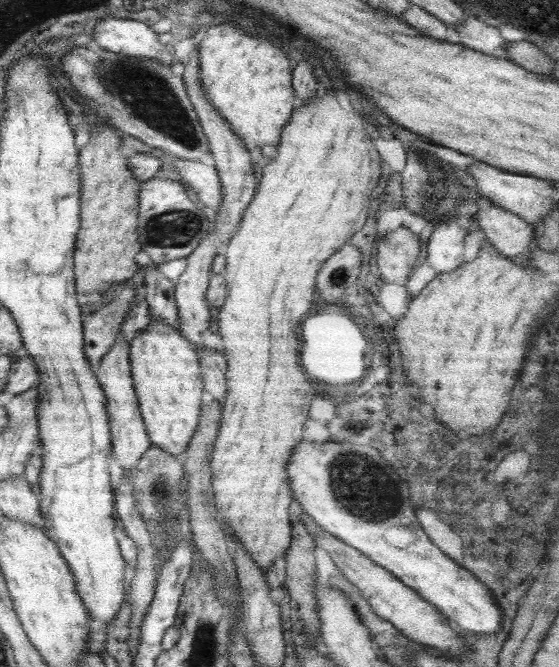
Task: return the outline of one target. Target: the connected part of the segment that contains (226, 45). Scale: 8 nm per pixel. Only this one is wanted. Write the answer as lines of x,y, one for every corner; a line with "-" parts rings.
235,24
207,26
207,31
197,46
198,77
204,97
227,123
231,132
241,140
243,146
251,151
262,146
276,146
283,126
293,111
293,90
289,84
291,66
285,54
267,40
255,40
239,30

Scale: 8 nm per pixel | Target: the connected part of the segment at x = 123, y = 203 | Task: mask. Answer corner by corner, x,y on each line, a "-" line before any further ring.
109,126
107,128
95,128
89,132
89,142
78,150
79,169
79,228
76,232
72,272
74,276
75,291
77,295
89,296
101,294
114,285
125,283
129,277
137,273
138,267
134,257
140,251
139,241
136,235
137,218
137,193
140,184
129,172
128,162
120,153
120,137

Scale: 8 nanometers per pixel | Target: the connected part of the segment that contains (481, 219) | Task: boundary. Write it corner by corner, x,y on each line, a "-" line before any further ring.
493,203
476,210
476,225
486,241
503,258
517,266
529,266
528,246
533,240
533,229
522,218

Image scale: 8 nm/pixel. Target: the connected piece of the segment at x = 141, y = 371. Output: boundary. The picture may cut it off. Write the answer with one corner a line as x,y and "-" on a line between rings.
153,320
133,335
128,345
128,359
139,416
150,444
171,456
181,457
200,413
202,375
197,351
181,338
178,329

